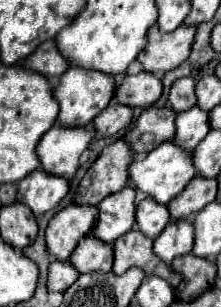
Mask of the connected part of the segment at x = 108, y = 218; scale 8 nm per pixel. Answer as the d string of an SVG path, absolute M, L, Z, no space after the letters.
M130 186L122 188L112 196L106 196L98 204L98 220L94 224L92 236L106 244L112 244L116 238L132 230L134 208L136 208L134 200L136 200L136 192Z

